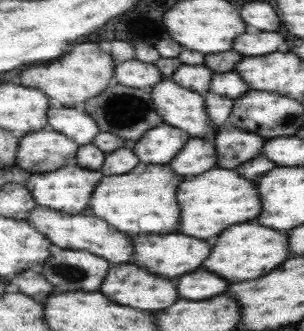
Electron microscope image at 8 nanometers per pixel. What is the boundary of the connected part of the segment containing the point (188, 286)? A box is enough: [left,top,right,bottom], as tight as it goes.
[177,271,227,301]

